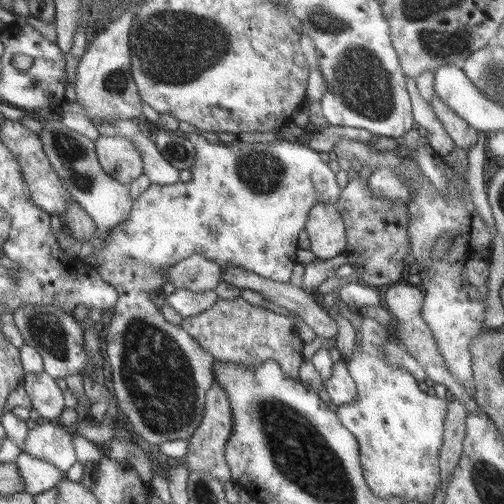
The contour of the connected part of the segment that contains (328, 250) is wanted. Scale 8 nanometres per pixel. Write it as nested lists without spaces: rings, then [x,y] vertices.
[[[319,202],[309,210],[309,222],[305,226],[311,252],[315,254],[315,260],[329,260],[341,254],[345,248],[345,236],[343,236],[343,218],[337,212],[335,204],[323,204]]]

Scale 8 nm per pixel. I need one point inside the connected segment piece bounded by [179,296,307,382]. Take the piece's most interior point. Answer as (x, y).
(233, 331)

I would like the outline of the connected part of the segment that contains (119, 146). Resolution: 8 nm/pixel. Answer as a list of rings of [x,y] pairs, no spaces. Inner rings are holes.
[[[99,136],[95,140],[95,154],[101,168],[125,186],[141,174],[141,152],[137,152],[127,138]]]

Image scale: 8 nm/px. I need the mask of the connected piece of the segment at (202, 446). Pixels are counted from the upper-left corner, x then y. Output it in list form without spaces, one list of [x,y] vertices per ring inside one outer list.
[[[213,382],[211,388],[205,392],[201,422],[191,434],[191,438],[187,438],[189,444],[183,462],[189,468],[189,472],[207,472],[207,476],[217,480],[219,484],[231,482],[233,474],[229,470],[229,464],[225,462],[225,444],[229,442],[231,434],[233,434],[233,412],[229,412],[229,396],[225,396],[225,392]]]

